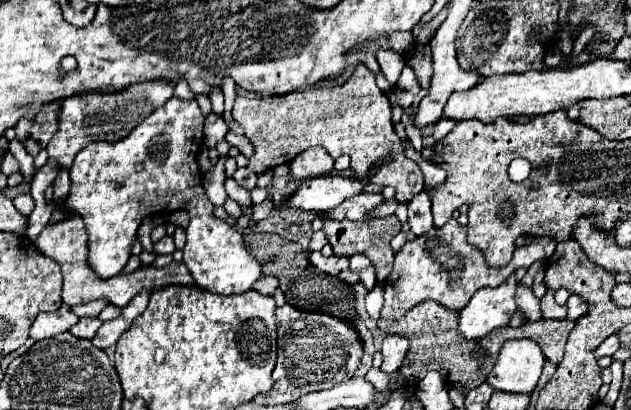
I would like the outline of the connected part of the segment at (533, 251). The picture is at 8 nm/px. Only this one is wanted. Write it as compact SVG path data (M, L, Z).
M450 220L442 228L432 228L430 232L426 232L426 236L408 240L396 252L394 270L384 284L384 306L380 310L380 316L386 320L398 320L424 300L436 300L444 308L458 312L468 304L468 300L476 290L484 286L490 288L500 286L518 268L528 268L536 260L546 260L552 256L552 252L554 252L554 240L550 238L532 240L530 244L514 250L512 262L508 262L508 266L490 268L486 264L484 252L468 244L466 226L460 226L456 220Z

